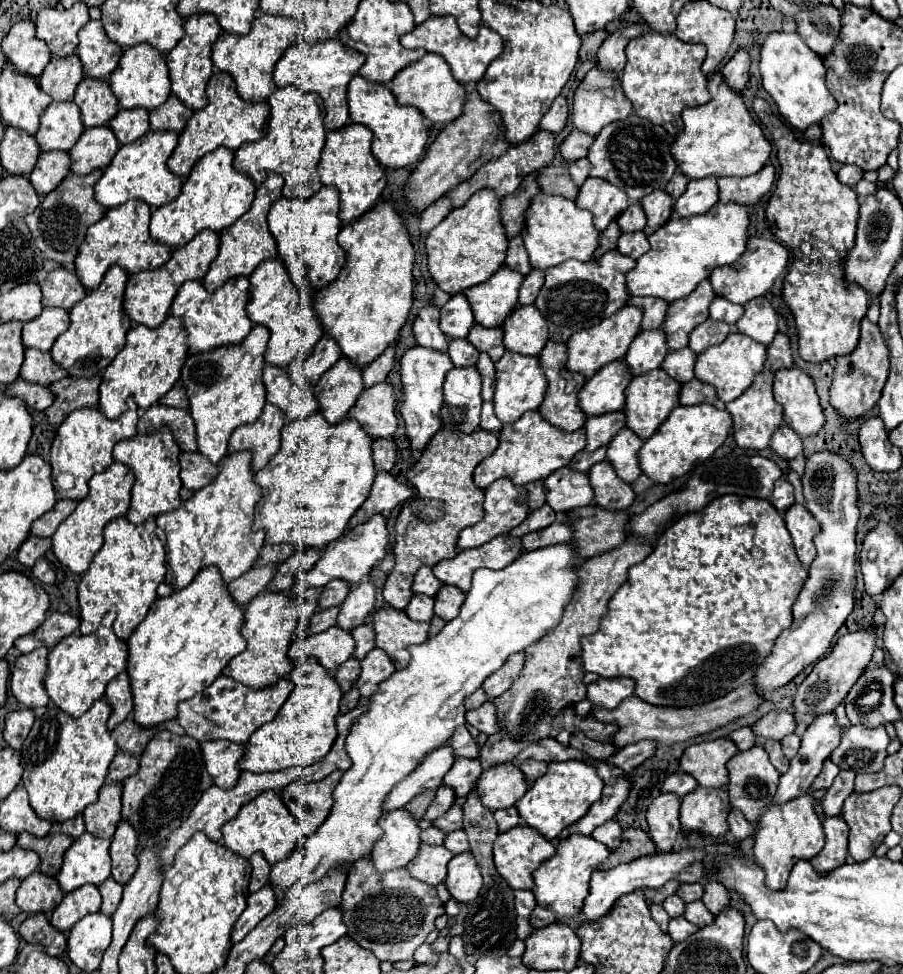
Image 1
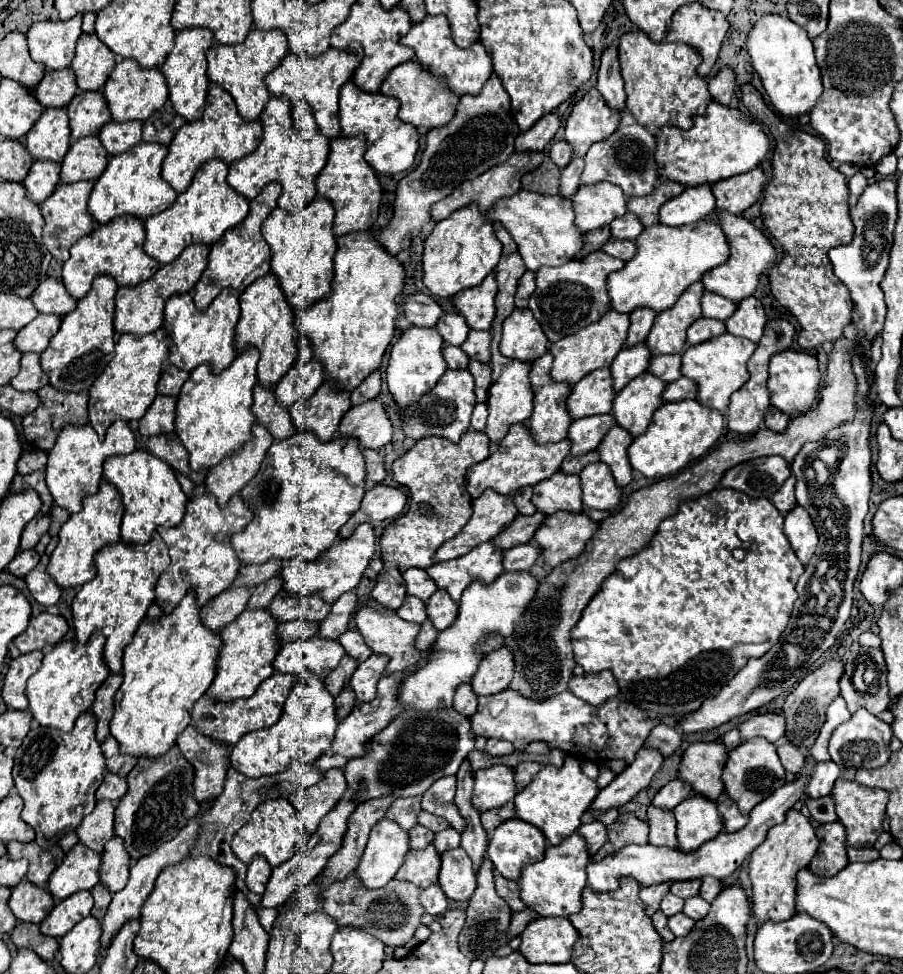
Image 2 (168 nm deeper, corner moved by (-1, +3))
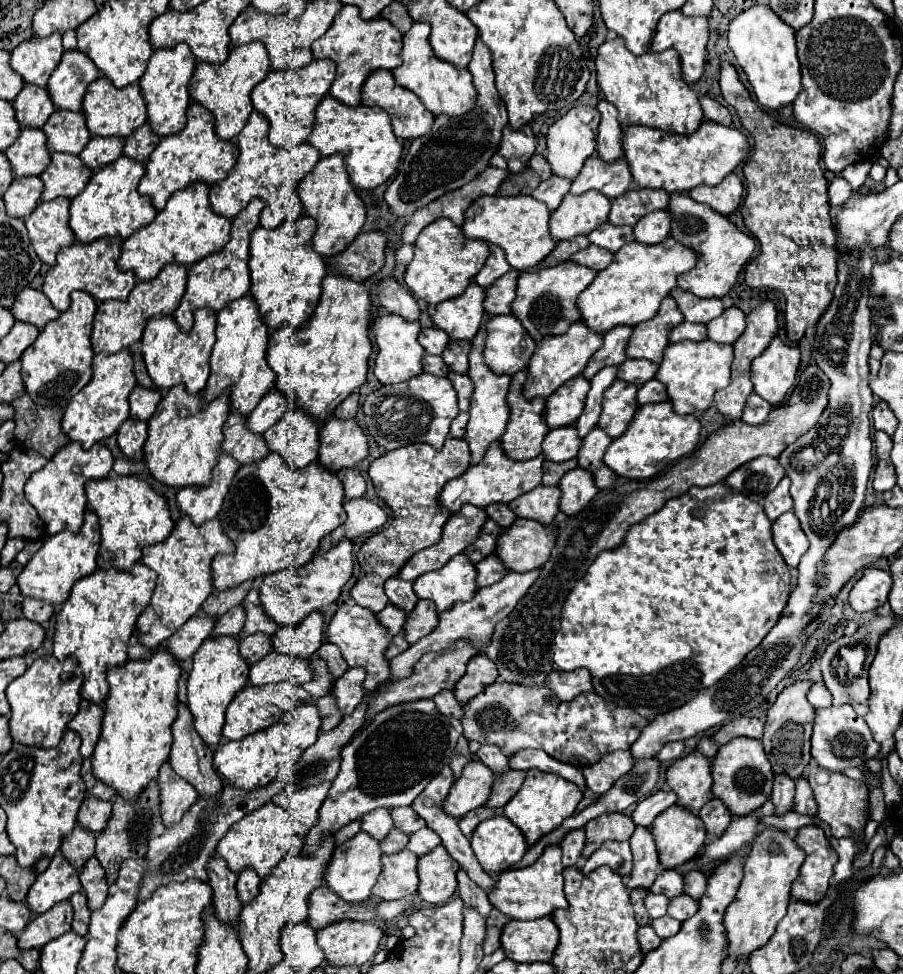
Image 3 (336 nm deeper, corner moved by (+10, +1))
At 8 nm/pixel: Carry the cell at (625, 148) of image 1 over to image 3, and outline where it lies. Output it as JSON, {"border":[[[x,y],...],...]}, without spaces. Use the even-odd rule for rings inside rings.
{"border":[[[597,155],[589,157],[581,169],[581,173],[575,177],[571,185],[573,195],[581,195],[585,191],[597,189],[605,197],[613,199],[627,191],[631,183],[631,173],[625,163],[625,159],[619,159],[617,163],[603,163]]]}

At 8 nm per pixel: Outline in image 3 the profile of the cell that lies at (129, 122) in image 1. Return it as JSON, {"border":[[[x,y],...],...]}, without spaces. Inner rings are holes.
{"border":[[[93,137],[87,143],[87,147],[79,153],[79,159],[91,171],[99,171],[101,167],[113,163],[115,159],[119,159],[123,155],[123,143],[125,143],[125,139],[99,139],[99,137]]]}

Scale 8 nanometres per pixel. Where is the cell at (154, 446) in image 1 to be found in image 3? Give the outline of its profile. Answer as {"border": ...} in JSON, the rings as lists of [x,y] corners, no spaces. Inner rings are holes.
{"border":[[[109,475],[103,481],[89,481],[85,485],[87,509],[99,517],[101,547],[97,555],[99,569],[129,571],[139,559],[143,547],[165,541],[173,529],[167,503],[143,479],[133,475]]]}

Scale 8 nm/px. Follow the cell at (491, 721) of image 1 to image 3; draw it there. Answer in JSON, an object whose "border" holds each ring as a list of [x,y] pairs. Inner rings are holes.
{"border":[[[507,681],[487,685],[477,697],[463,705],[463,711],[463,735],[469,741],[497,745],[507,757],[523,749],[543,749],[553,759],[579,769],[595,765],[611,751],[631,749],[641,729],[647,725],[647,719],[629,707],[617,707],[593,691],[563,703],[547,687],[523,687]]]}

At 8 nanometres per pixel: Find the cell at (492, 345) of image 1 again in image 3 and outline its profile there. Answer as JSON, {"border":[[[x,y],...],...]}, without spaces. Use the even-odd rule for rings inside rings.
{"border":[[[449,341],[447,349],[441,353],[441,357],[447,363],[449,371],[463,375],[469,369],[469,363],[467,363],[469,351],[471,351],[471,345],[467,341]]]}

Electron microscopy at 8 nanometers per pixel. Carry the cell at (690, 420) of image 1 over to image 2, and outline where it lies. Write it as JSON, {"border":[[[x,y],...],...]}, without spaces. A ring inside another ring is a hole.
{"border":[[[680,377],[674,383],[668,383],[664,391],[664,401],[678,401],[678,403],[664,403],[652,417],[652,423],[648,431],[634,439],[634,443],[628,449],[630,465],[640,471],[648,479],[662,479],[668,475],[674,475],[700,457],[704,457],[718,437],[722,435],[724,427],[724,415],[718,409],[704,407],[694,397],[698,395],[698,387],[694,381]]]}

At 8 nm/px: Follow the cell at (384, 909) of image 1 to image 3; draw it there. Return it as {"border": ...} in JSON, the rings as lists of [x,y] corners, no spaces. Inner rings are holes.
{"border":[[[325,885],[317,887],[309,897],[309,915],[307,925],[315,931],[343,919],[361,919],[361,921],[377,921],[373,911],[373,903],[343,903],[339,895],[335,895]]]}

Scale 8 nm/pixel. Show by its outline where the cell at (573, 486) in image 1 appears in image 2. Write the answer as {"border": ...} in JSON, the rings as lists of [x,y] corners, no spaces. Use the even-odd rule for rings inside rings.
{"border":[[[554,473],[550,479],[544,479],[534,487],[532,501],[546,515],[556,511],[582,511],[580,475]]]}

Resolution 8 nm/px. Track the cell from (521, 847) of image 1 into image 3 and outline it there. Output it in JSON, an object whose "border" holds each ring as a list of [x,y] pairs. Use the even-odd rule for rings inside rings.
{"border":[[[495,815],[477,825],[471,835],[471,847],[487,873],[499,873],[519,863],[527,851],[527,843],[519,827],[505,815]]]}

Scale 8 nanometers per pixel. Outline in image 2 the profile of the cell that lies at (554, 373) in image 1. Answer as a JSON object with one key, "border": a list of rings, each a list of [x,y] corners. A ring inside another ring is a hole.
{"border":[[[548,351],[542,357],[538,357],[538,361],[532,363],[532,371],[530,371],[530,381],[532,381],[532,389],[534,389],[534,411],[532,411],[532,417],[528,419],[528,427],[532,429],[538,443],[566,439],[568,427],[572,425],[572,417],[568,413],[568,407],[566,407],[566,399],[568,399],[572,387],[568,383],[558,383],[550,377],[552,361],[554,361],[554,357]]]}

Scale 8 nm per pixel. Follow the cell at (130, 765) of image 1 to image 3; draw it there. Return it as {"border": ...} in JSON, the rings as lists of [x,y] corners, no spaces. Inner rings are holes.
{"border":[[[85,799],[79,813],[77,813],[77,825],[85,827],[87,831],[101,833],[111,817],[111,803],[99,801],[99,799]]]}

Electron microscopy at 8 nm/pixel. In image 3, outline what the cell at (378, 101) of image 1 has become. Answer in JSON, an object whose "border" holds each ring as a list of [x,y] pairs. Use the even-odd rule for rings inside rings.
{"border":[[[325,95],[315,109],[315,125],[307,139],[321,157],[341,153],[353,189],[375,189],[393,177],[401,157],[401,143],[391,131],[391,117],[379,107],[349,107],[331,95]]]}

